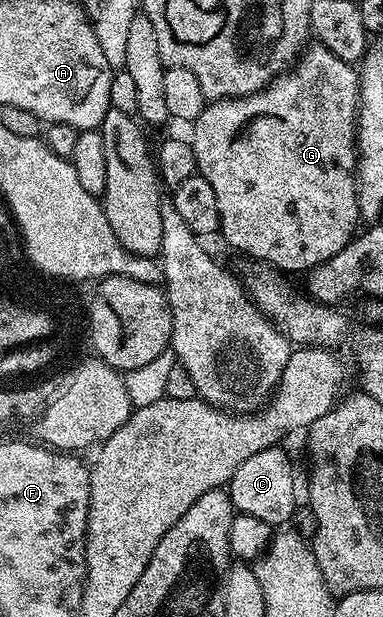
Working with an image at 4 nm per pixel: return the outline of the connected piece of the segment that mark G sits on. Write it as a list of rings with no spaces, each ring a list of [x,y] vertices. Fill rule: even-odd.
[[[313,41],[297,57],[296,63],[288,72],[278,75],[273,82],[268,83],[262,91],[256,91],[250,95],[244,95],[238,99],[214,99],[206,102],[203,113],[193,120],[191,124],[191,142],[195,161],[197,162],[197,174],[202,175],[211,184],[211,190],[215,193],[215,201],[219,203],[221,214],[220,234],[225,234],[225,239],[237,251],[250,255],[250,260],[260,261],[270,267],[277,268],[282,273],[289,271],[301,271],[308,273],[319,264],[335,257],[358,234],[357,223],[362,222],[359,213],[359,201],[357,200],[357,105],[361,101],[361,80],[356,66],[347,61],[339,61],[331,49],[327,49],[321,43]]]

